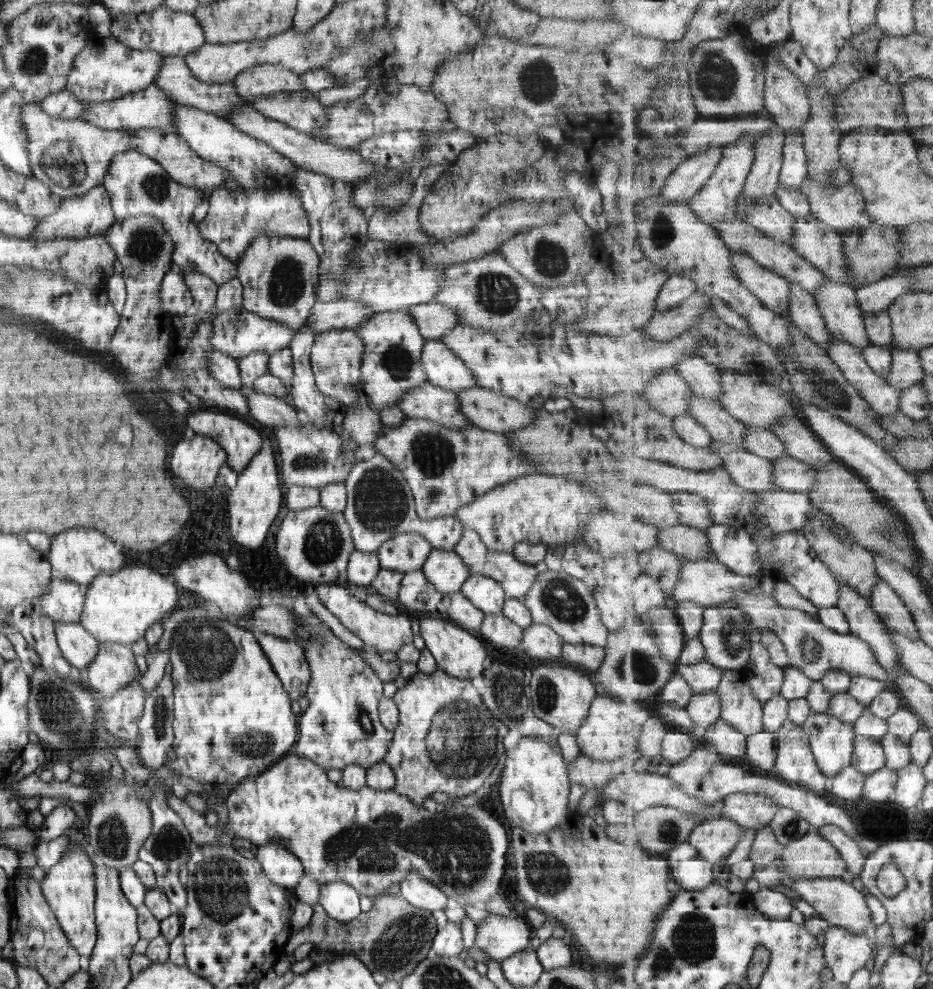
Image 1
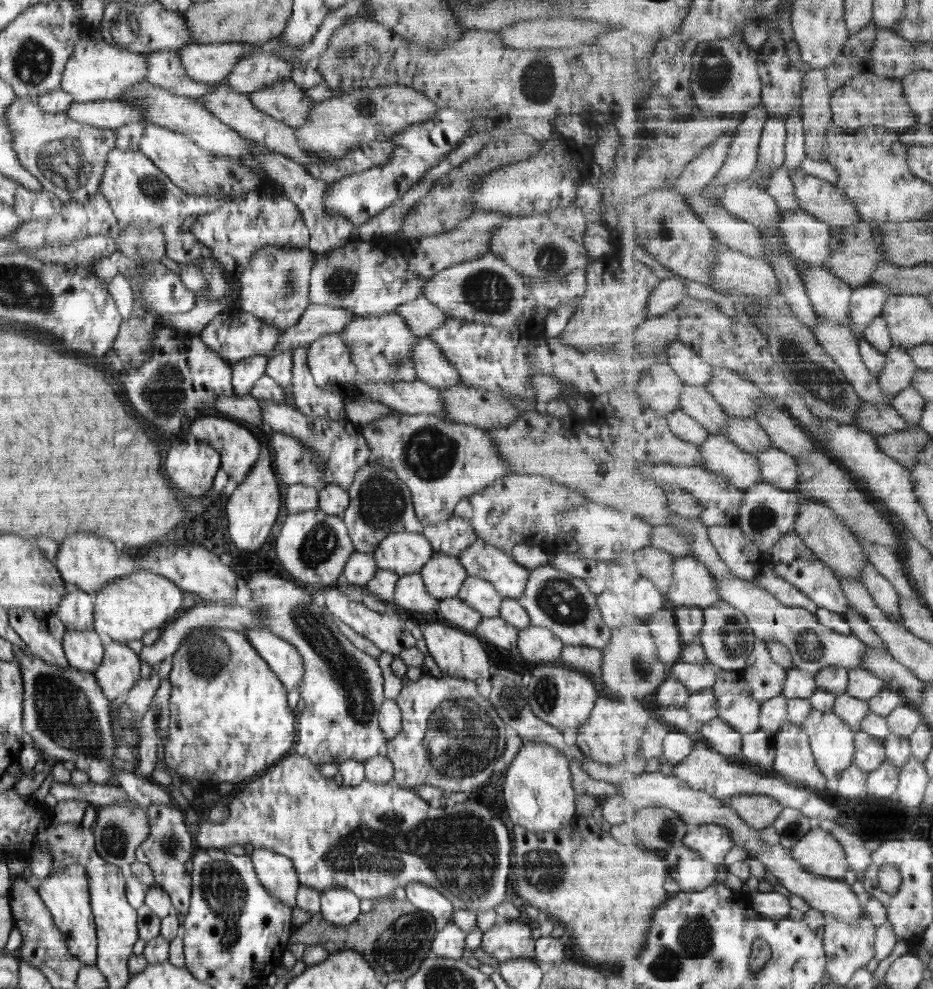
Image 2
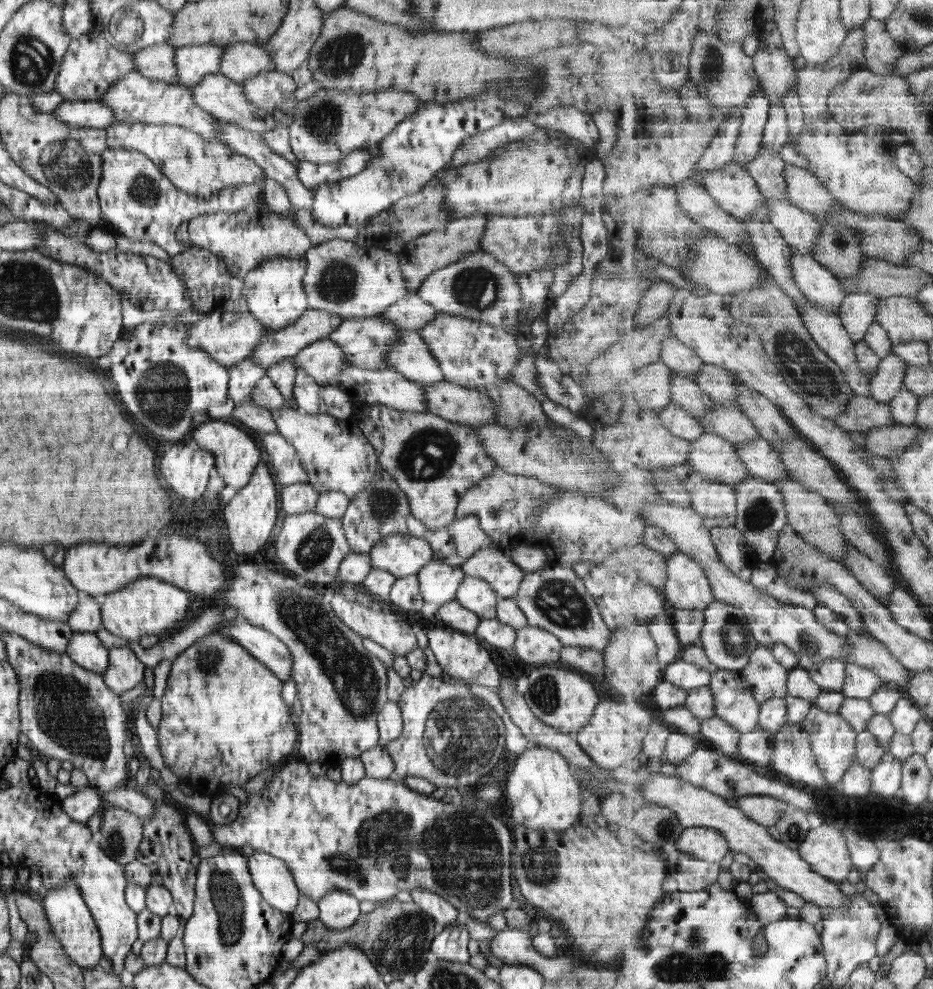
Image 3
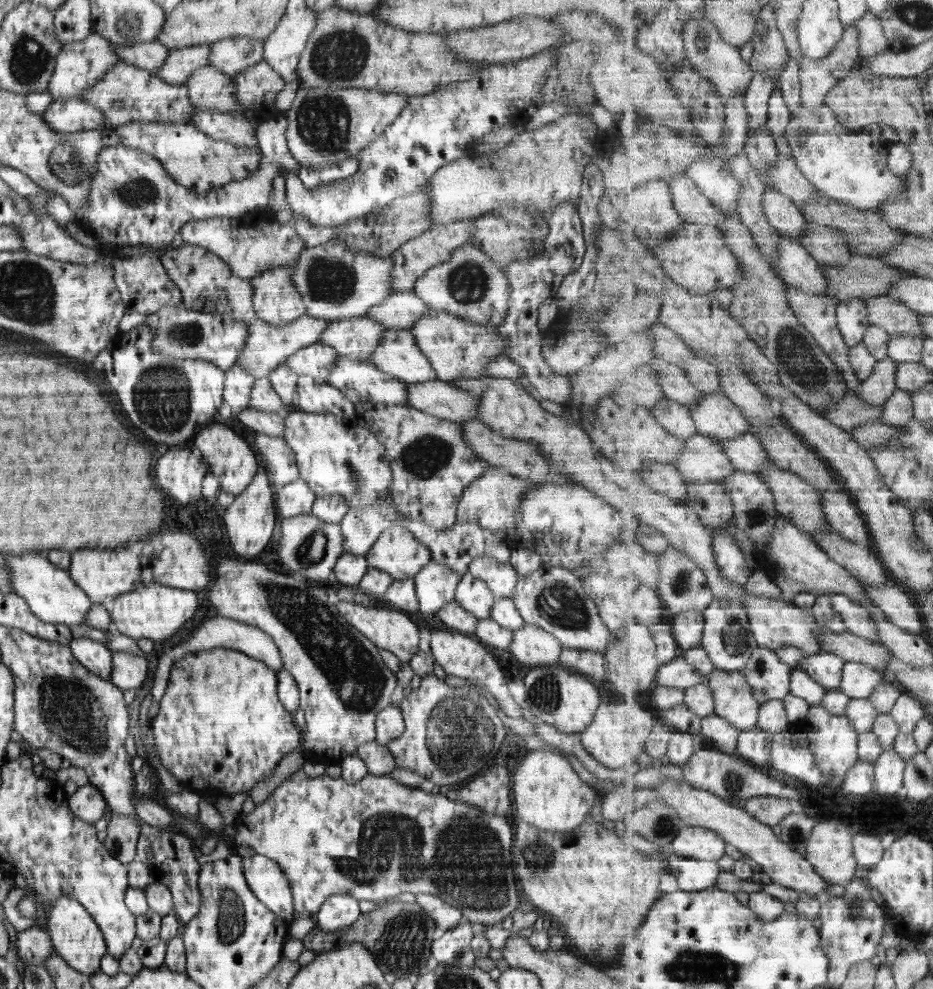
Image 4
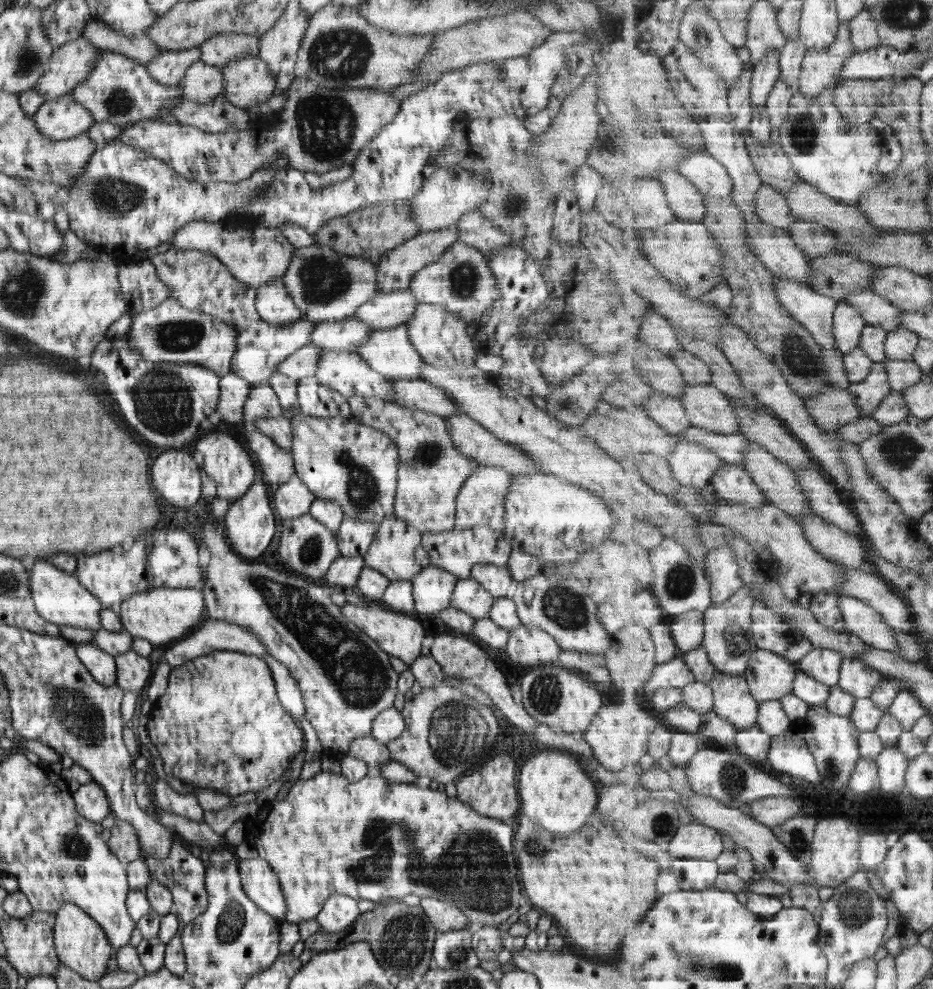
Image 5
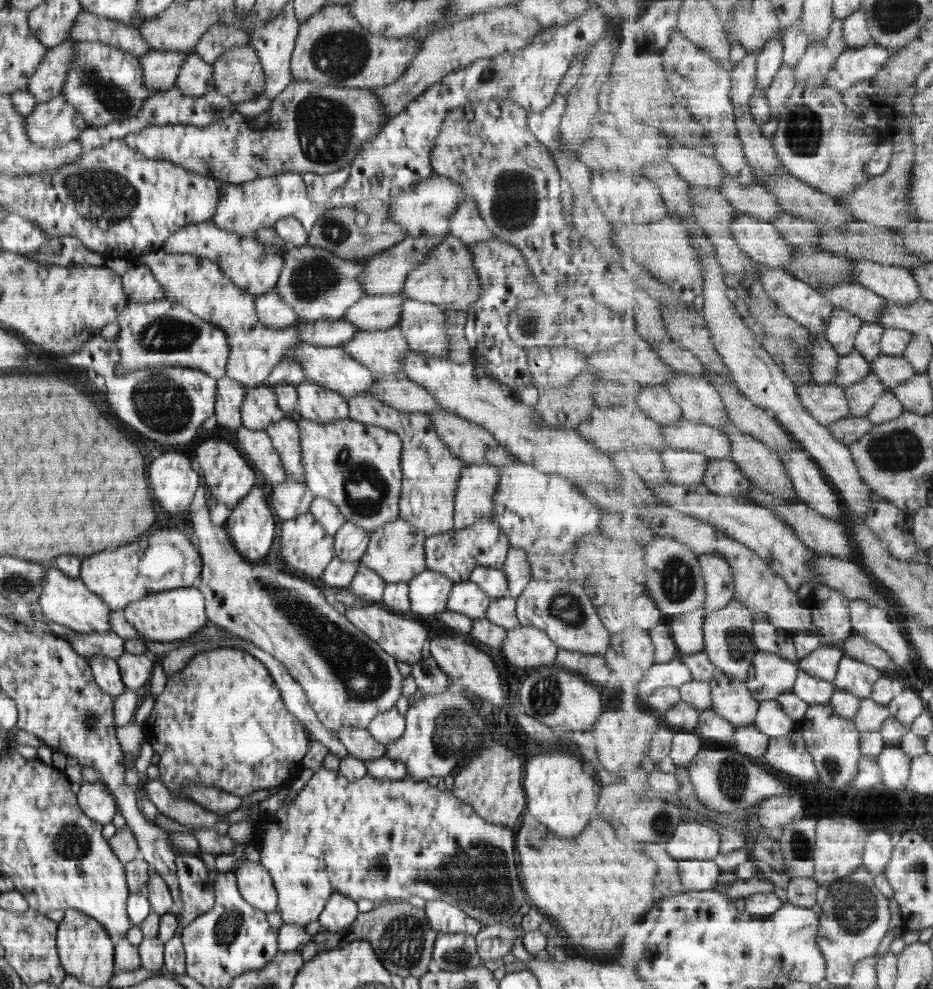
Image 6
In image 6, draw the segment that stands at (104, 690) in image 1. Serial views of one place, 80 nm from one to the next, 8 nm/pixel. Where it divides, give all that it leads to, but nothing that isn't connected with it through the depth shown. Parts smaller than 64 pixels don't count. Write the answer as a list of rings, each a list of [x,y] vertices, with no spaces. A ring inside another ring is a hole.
[[[124,652],[115,662],[120,668],[126,690],[136,691],[144,688],[146,682],[151,679],[156,660],[149,655]]]

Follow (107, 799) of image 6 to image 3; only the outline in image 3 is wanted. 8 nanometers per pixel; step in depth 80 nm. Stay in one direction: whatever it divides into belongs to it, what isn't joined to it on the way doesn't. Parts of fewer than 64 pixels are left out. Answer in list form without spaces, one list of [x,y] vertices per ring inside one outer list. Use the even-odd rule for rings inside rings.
[[[84,787],[76,792],[76,795],[66,796],[62,801],[62,810],[72,819],[86,823],[88,819],[105,808],[102,798],[98,796],[96,789]]]

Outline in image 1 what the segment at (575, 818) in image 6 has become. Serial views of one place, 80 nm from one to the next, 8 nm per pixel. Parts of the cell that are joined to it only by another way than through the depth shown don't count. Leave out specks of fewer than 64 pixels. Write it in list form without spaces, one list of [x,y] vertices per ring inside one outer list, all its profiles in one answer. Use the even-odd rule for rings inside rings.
[[[525,736],[505,753],[506,761],[499,779],[498,794],[504,815],[512,826],[530,833],[544,833],[566,823],[572,815],[568,809],[570,782],[561,751],[538,737]]]

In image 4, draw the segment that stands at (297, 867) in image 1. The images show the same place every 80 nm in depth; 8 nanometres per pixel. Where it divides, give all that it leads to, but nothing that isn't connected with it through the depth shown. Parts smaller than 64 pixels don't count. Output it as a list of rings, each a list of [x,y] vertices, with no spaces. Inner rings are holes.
[[[258,853],[241,861],[246,882],[256,898],[278,916],[291,921],[295,910],[290,883],[279,864]]]

